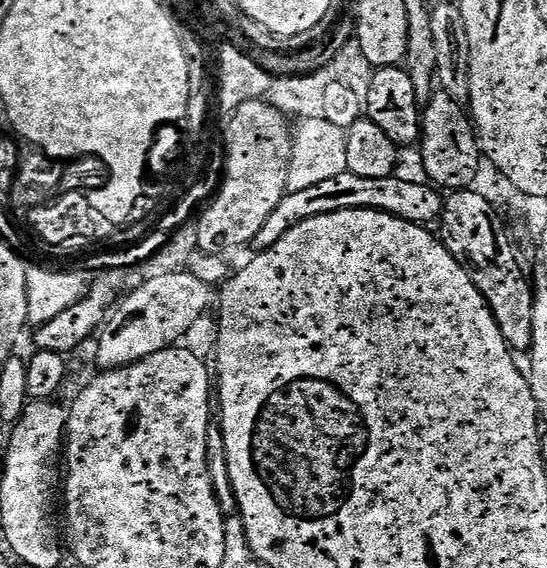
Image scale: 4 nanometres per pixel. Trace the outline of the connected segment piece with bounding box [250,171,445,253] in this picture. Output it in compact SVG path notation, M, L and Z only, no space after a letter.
M346 171L326 182L318 182L318 186L310 186L307 190L288 192L282 198L282 202L278 202L274 214L266 218L262 230L258 230L258 234L252 239L251 251L265 252L294 226L315 216L334 214L338 210L365 208L397 216L411 224L435 225L444 212L445 197L431 183L423 183L419 184L416 180L403 180L400 174L393 174L386 178L361 178L359 174Z

